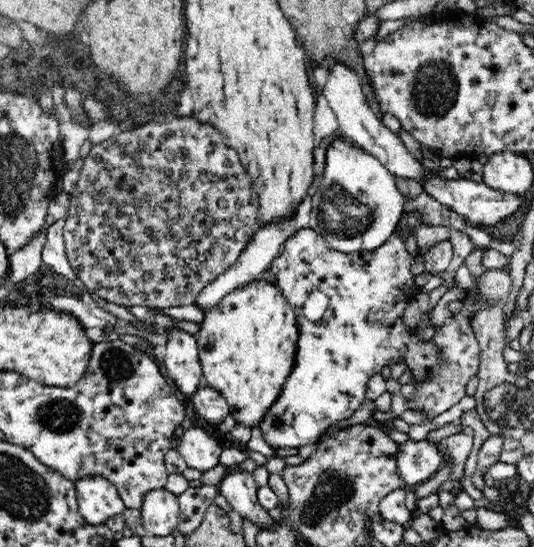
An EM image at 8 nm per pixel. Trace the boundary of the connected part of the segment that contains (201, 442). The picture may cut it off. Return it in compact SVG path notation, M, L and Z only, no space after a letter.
M192 426L184 430L177 448L189 468L205 472L221 463L222 447L205 429Z

